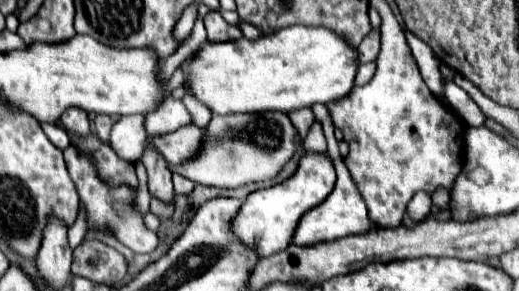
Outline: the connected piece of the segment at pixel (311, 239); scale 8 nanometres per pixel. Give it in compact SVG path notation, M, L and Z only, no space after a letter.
M316 103L312 107L316 119L322 123L324 127L324 135L326 135L326 141L328 141L328 153L332 155L334 159L334 167L336 167L336 185L332 189L332 193L314 209L310 209L308 213L302 215L300 223L298 223L298 233L294 233L294 239L292 243L294 245L316 245L316 243L324 243L324 241L334 241L334 239L340 239L340 237L346 237L346 235L358 235L358 233L366 233L372 229L372 223L368 219L368 209L338 153L338 141L334 137L334 125L332 125L332 119L330 119L330 113L326 109L326 105L322 103Z

